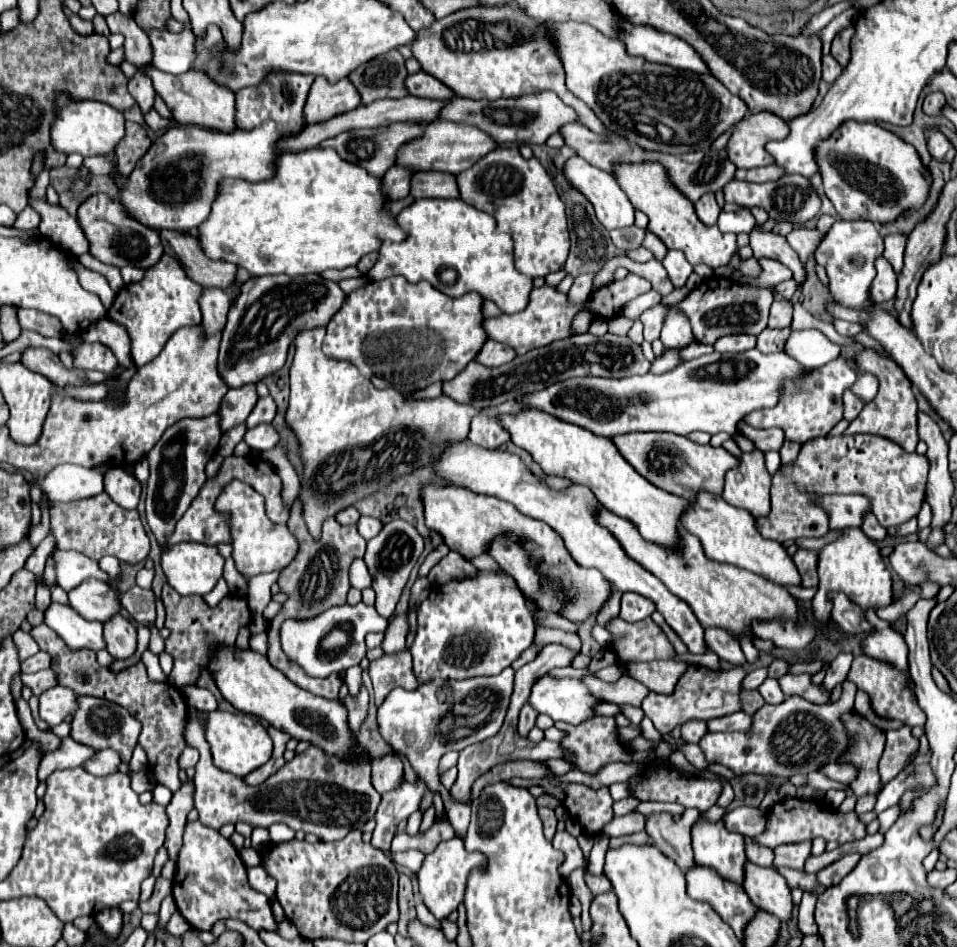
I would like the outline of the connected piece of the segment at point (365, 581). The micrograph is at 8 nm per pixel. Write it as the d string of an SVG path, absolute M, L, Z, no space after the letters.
M356 559L350 567L350 583L352 587L356 589L366 589L370 587L370 575L368 575L368 569L366 569L366 563L362 559Z

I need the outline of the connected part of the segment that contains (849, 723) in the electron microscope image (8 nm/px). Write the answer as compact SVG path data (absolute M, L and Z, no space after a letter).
M856 711L844 713L844 719L840 721L844 723L848 737L852 739L852 747L848 747L848 755L844 755L844 759L838 759L838 763L850 763L858 771L858 777L850 783L850 789L856 797L878 793L878 763L886 745L886 733Z

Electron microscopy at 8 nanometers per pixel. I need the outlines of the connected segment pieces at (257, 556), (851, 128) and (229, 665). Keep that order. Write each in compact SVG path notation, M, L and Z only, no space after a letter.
M232 481L224 487L220 497L216 499L216 511L230 513L230 527L232 527L232 547L234 547L234 561L242 575L254 577L260 573L280 571L292 563L298 551L298 539L288 531L286 525L276 525L268 519L264 509L264 497L256 493L250 485L242 481Z
M844 121L828 139L816 145L816 163L822 175L822 185L826 197L834 203L840 219L856 221L868 219L874 223L888 223L894 221L900 213L908 209L918 209L924 205L930 187L930 175L922 167L920 157L916 155L914 147L904 143L894 133L886 131L876 123L858 123L858 121Z
M234 645L224 647L224 651L216 651L216 659L212 659L212 667L208 667L208 671L212 673L222 697L230 701L234 709L260 717L298 741L310 741L328 755L348 755L354 739L348 727L346 707L340 701L330 701L300 689L282 671L272 667L266 655L252 649L238 649Z

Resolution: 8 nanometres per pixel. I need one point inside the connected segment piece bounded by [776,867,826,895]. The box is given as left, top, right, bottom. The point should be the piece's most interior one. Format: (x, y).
(801, 879)

